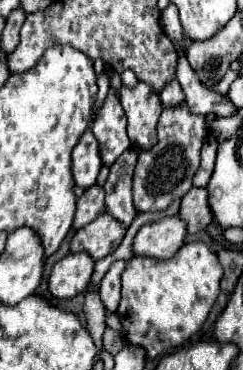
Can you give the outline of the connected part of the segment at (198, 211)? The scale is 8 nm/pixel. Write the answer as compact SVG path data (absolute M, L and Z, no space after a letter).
M192 187L180 205L178 217L186 223L188 233L198 233L212 223L212 211L208 211L208 193L206 189Z

